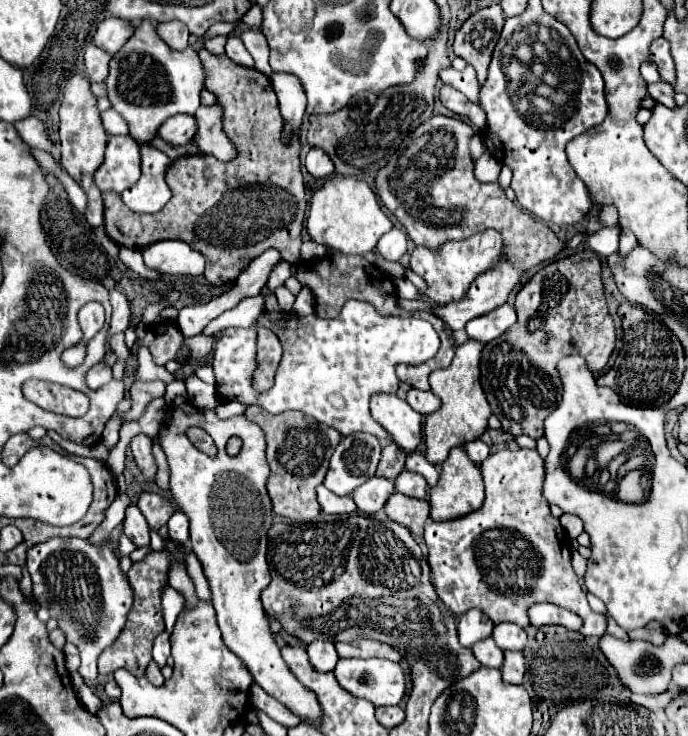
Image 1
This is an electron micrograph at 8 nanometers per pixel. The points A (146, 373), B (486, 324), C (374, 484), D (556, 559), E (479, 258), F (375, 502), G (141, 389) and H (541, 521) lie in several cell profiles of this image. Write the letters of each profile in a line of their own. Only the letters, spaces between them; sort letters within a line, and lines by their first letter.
A
B
C F
D H
E
G

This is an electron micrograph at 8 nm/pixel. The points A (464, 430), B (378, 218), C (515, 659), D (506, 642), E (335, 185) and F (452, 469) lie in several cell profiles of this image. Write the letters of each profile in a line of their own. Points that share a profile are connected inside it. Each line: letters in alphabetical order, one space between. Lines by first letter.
A
B E
C
D
F

